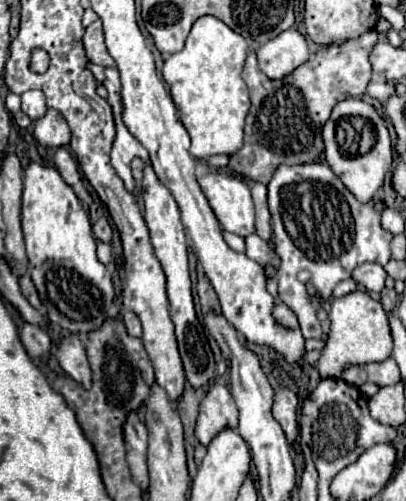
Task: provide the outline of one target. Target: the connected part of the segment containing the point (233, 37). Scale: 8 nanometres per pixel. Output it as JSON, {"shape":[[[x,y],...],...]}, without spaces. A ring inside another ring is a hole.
{"shape":[[[201,16],[187,37],[185,48],[165,60],[163,80],[177,104],[179,118],[191,136],[191,156],[233,156],[243,144],[243,126],[249,112],[249,92],[241,78],[247,42],[215,16]]]}

